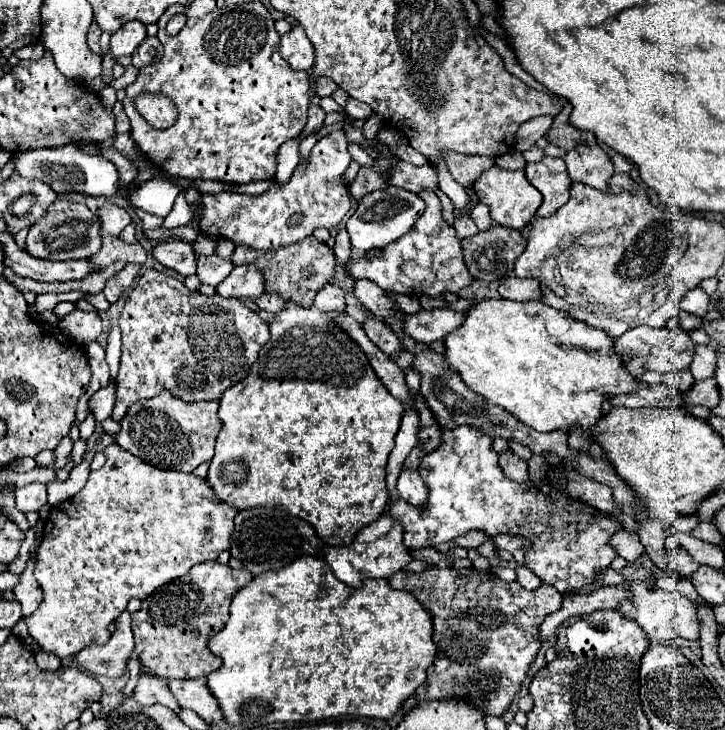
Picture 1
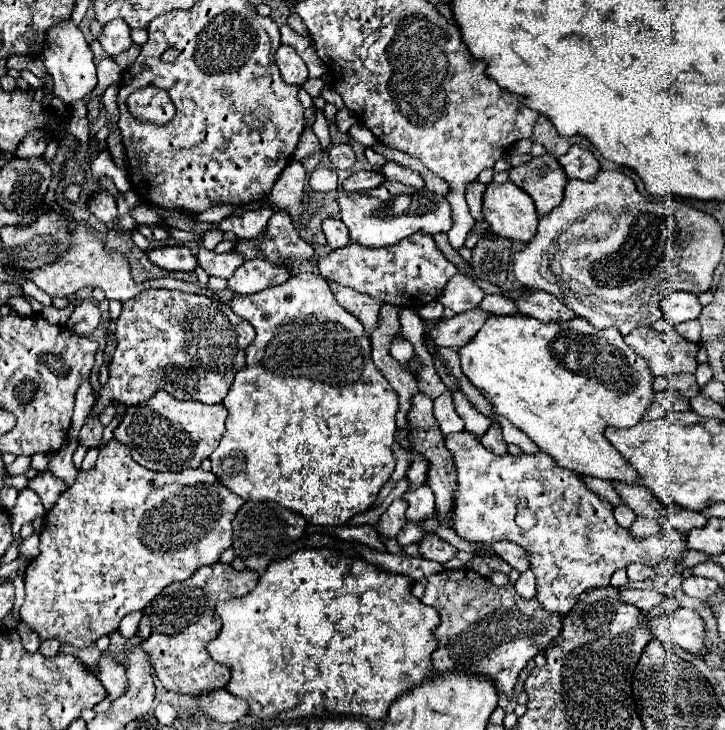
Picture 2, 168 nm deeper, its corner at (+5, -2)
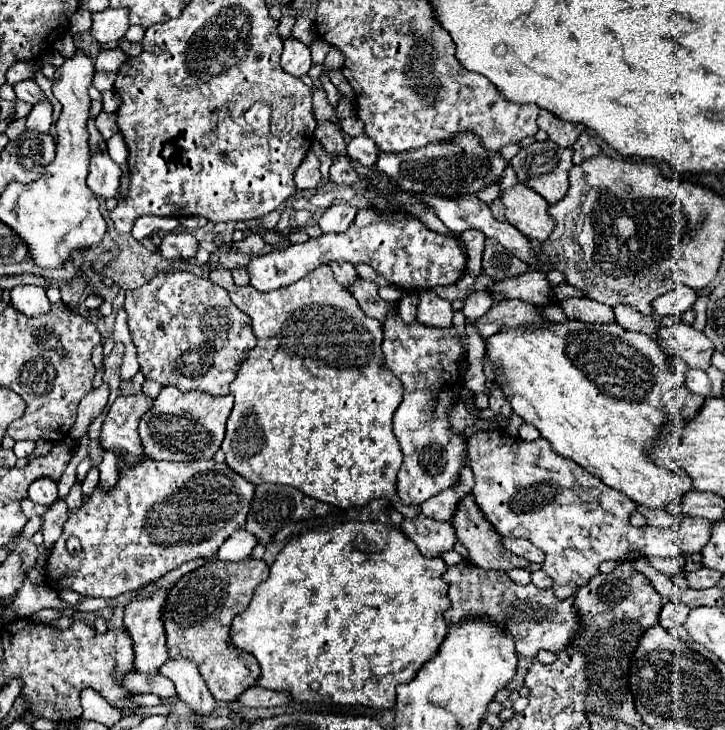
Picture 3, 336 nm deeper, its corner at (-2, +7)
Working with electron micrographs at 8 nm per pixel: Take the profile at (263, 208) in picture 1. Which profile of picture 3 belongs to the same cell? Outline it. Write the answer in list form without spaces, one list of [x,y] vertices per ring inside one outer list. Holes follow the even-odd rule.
[[[360,135],[360,137],[354,137],[348,145],[346,145],[346,153],[352,161],[360,163],[360,165],[374,165],[376,163],[376,155],[378,155],[378,147],[376,143],[366,137],[366,135]]]

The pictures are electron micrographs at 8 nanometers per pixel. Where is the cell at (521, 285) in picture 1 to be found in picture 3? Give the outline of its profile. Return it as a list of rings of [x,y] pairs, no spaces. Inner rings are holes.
[[[570,297],[566,301],[558,301],[558,307],[564,311],[568,319],[588,321],[588,323],[612,323],[614,311],[608,305],[602,305],[588,297]]]

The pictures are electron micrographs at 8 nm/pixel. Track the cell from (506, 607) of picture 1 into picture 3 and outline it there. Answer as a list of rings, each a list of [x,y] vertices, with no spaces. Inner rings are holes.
[[[470,561],[452,565],[442,575],[448,585],[450,609],[444,613],[448,625],[458,625],[468,619],[488,619],[498,625],[516,643],[518,657],[536,657],[540,649],[560,653],[578,631],[574,599],[556,599],[550,589],[540,589],[532,583],[518,585],[504,571],[484,571]]]

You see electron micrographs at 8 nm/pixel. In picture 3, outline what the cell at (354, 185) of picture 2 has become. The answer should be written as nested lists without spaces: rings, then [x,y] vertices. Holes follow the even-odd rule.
[[[336,155],[336,161],[330,167],[330,181],[338,185],[354,185],[354,183],[360,183],[362,177],[352,169],[348,157]]]

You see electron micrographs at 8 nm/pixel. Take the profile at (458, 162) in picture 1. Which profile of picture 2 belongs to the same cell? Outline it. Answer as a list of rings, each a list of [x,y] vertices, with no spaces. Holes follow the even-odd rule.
[[[471,182],[465,188],[465,196],[467,196],[467,204],[469,204],[469,212],[471,216],[481,222],[483,218],[483,194],[485,194],[485,186],[479,182]]]

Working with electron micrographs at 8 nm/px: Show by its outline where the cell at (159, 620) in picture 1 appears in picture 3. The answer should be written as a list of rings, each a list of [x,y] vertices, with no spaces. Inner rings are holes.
[[[248,557],[244,561],[238,563],[230,563],[230,561],[220,561],[220,559],[212,559],[206,565],[202,565],[200,569],[194,569],[190,573],[186,573],[184,577],[180,577],[176,581],[176,585],[172,589],[168,589],[166,593],[166,603],[162,607],[162,623],[166,629],[166,647],[168,647],[168,655],[172,659],[190,659],[198,665],[198,671],[204,679],[204,683],[208,685],[210,693],[218,699],[218,701],[234,701],[238,699],[238,695],[256,685],[256,677],[260,675],[260,667],[256,663],[256,657],[250,653],[242,653],[236,651],[230,643],[230,625],[234,615],[238,615],[240,611],[244,611],[254,595],[254,589],[264,583],[268,579],[268,565],[266,561],[258,561],[254,557]]]

